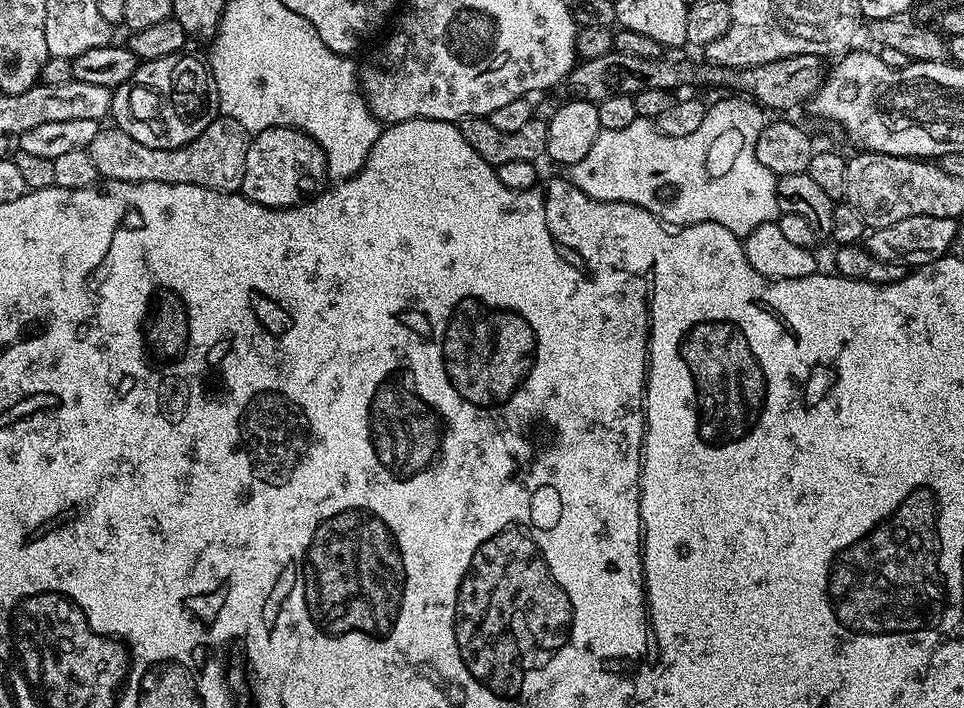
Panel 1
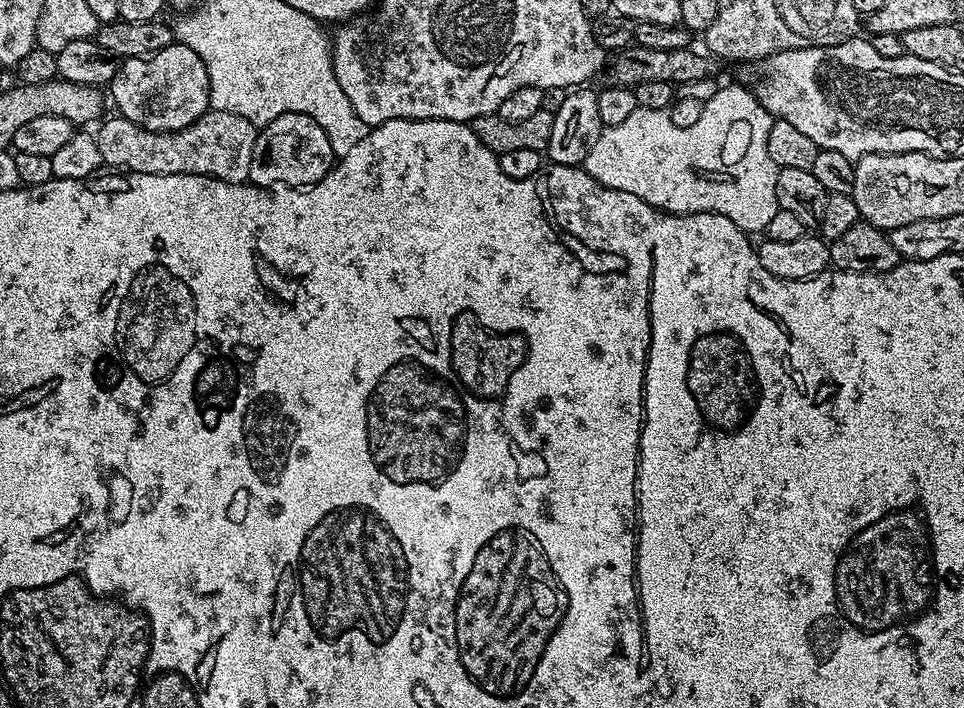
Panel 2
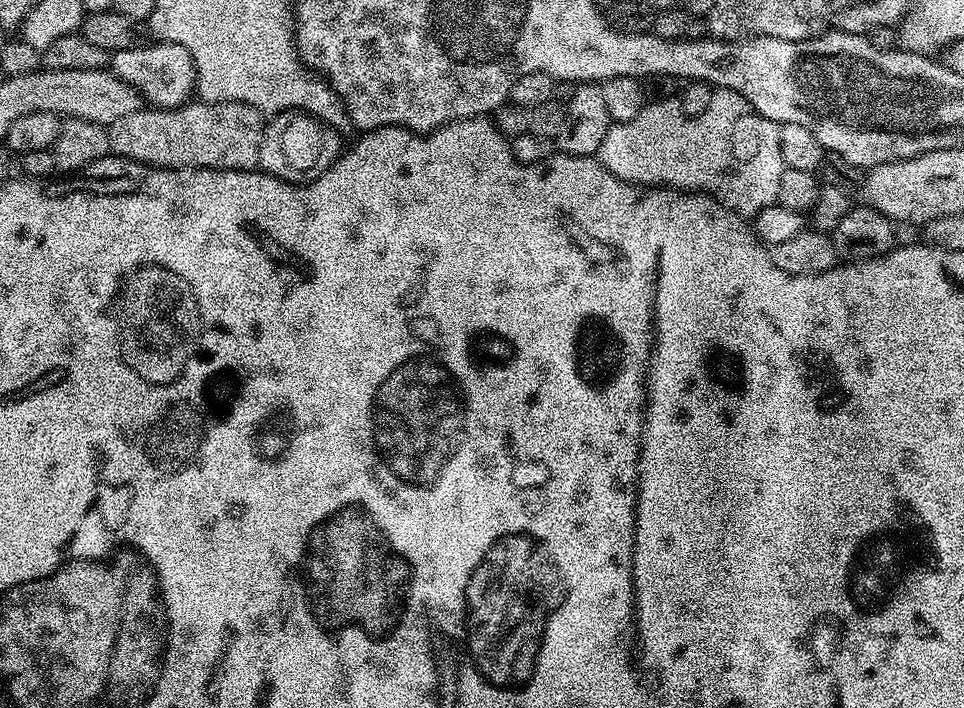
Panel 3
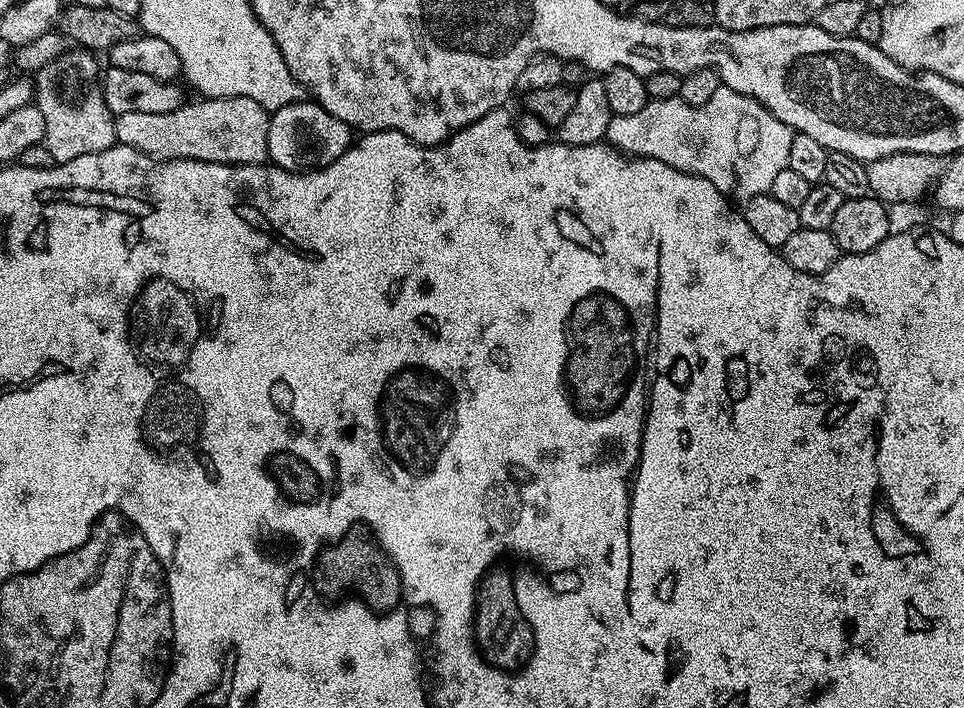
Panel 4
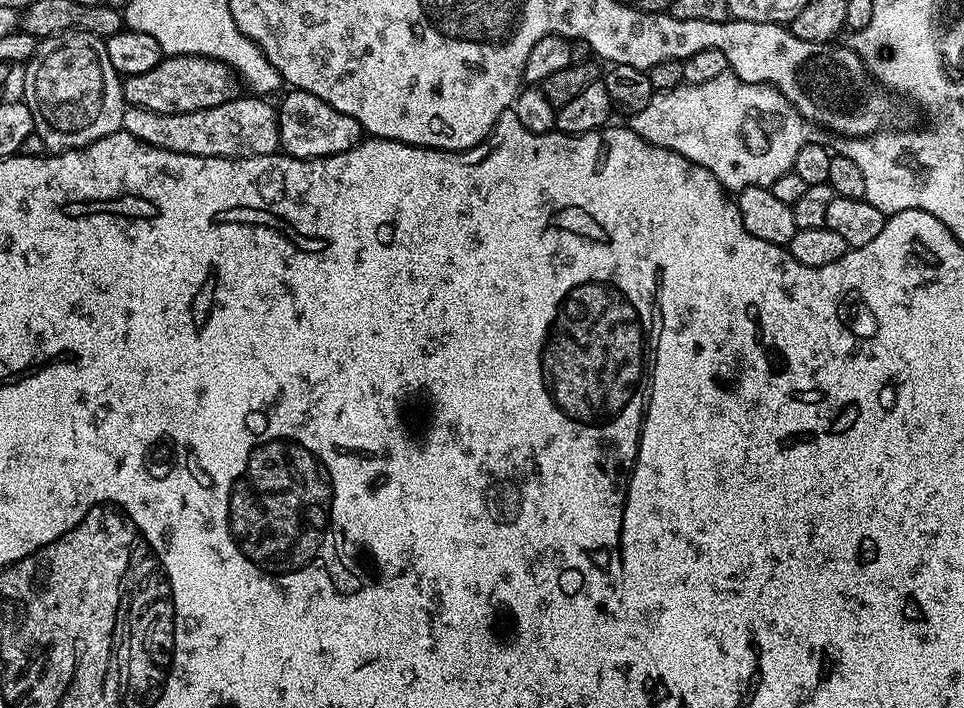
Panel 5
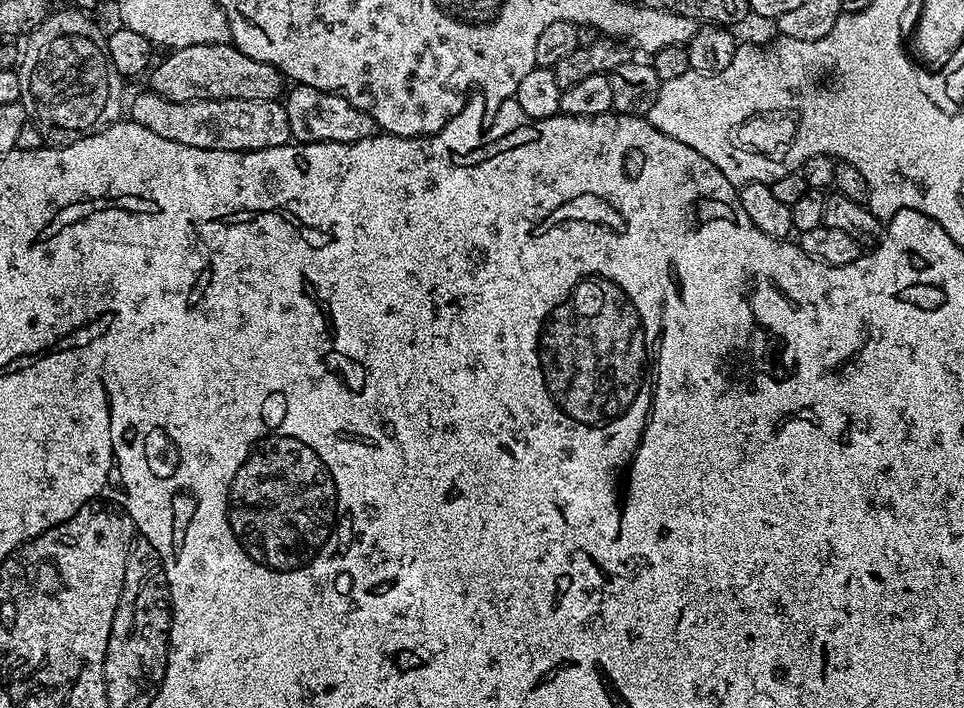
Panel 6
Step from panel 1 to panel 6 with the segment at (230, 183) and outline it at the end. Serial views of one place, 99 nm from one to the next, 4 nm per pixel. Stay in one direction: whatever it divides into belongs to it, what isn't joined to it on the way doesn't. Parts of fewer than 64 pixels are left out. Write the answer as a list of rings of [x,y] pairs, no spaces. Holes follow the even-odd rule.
[[[145,90],[132,100],[130,118],[138,122],[138,126],[146,126],[146,130],[154,130],[154,134],[162,138],[170,138],[170,142],[182,142],[182,146],[198,146],[206,150],[234,150],[235,152],[253,152],[266,150],[274,146],[282,146],[292,140],[290,118],[286,118],[286,110],[279,99],[274,100],[195,100],[194,102],[170,102],[159,96],[157,92]]]

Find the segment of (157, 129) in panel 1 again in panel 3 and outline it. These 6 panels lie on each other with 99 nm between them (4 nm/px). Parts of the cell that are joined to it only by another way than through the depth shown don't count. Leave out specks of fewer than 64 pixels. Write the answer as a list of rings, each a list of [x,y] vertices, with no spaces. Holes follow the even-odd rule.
[[[163,42],[141,43],[130,50],[111,53],[110,70],[122,82],[134,86],[149,105],[156,108],[180,108],[193,99],[196,91],[196,67],[194,58],[186,46]]]

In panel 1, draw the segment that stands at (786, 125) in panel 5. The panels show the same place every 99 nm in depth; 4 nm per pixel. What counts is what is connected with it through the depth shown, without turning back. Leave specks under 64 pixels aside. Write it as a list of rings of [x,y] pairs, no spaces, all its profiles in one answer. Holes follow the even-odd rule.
[[[732,99],[736,100],[720,100],[716,105],[711,105],[706,118],[702,118],[702,126],[698,126],[694,134],[685,134],[682,138],[670,138],[662,134],[653,121],[643,118],[630,122],[630,126],[622,130],[601,130],[598,138],[594,138],[594,146],[590,146],[586,158],[571,165],[572,183],[595,200],[642,206],[642,210],[654,214],[669,226],[714,222],[743,238],[758,226],[773,223],[781,215],[776,193],[778,177],[766,170],[762,162],[758,162],[756,153],[758,134],[766,123],[765,113],[751,99]]]

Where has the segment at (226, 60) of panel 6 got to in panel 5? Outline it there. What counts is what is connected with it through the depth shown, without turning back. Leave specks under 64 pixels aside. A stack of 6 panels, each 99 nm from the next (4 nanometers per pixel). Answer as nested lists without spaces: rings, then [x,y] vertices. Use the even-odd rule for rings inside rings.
[[[164,56],[154,70],[146,70],[146,74],[134,74],[123,77],[122,91],[125,105],[134,108],[154,110],[158,114],[190,114],[194,110],[206,110],[214,106],[222,106],[226,102],[241,95],[242,85],[232,69],[214,58],[205,56]]]

